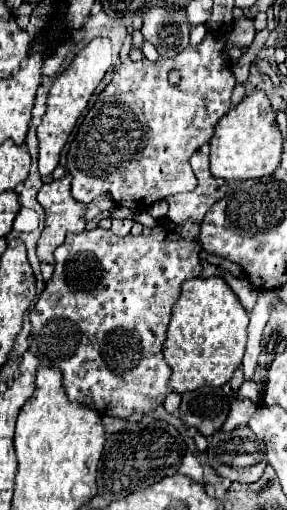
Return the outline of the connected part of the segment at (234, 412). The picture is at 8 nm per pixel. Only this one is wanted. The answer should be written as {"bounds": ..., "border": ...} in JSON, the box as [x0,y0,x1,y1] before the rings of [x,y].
{"bounds":[222,397,256,431],"border":[[[234,397],[232,399],[230,413],[228,413],[228,419],[226,419],[222,431],[232,431],[232,429],[236,429],[240,425],[246,425],[248,423],[248,417],[254,411],[256,411],[256,405],[250,399],[238,399],[238,397]]]}

